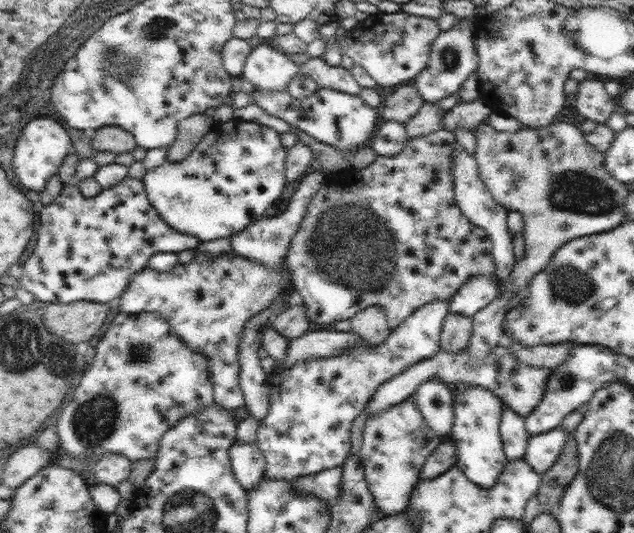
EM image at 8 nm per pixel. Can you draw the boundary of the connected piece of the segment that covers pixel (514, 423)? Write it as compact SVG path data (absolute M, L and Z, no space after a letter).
M503 403L499 432L502 438L503 450L506 459L515 460L524 458L530 434L525 426L525 417L512 411Z

